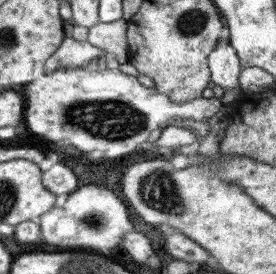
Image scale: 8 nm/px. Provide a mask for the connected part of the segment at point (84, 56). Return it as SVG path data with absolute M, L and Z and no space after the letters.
M73 36L65 38L62 46L46 62L46 71L56 71L60 68L85 67L90 61L99 59L100 61L107 53L102 49L97 49L89 41L78 41Z

